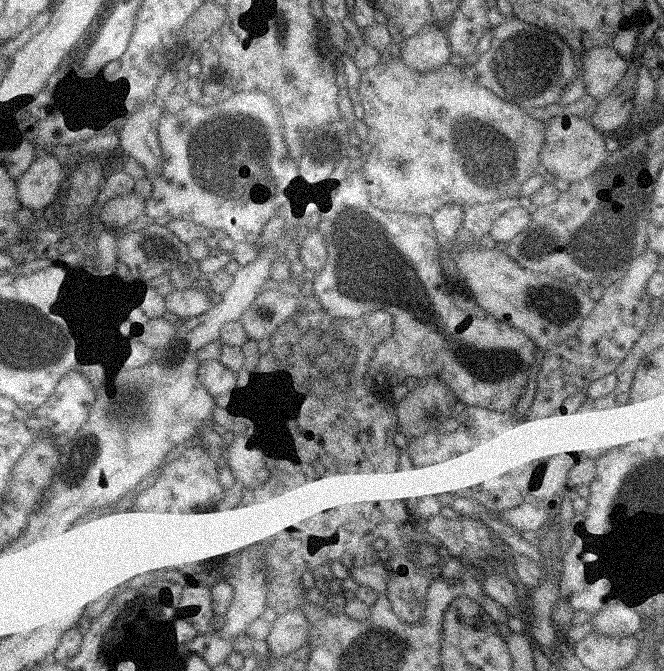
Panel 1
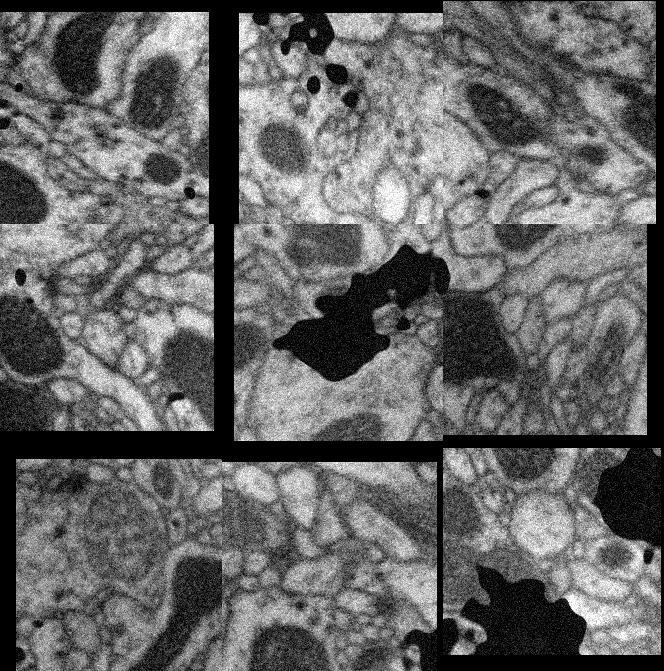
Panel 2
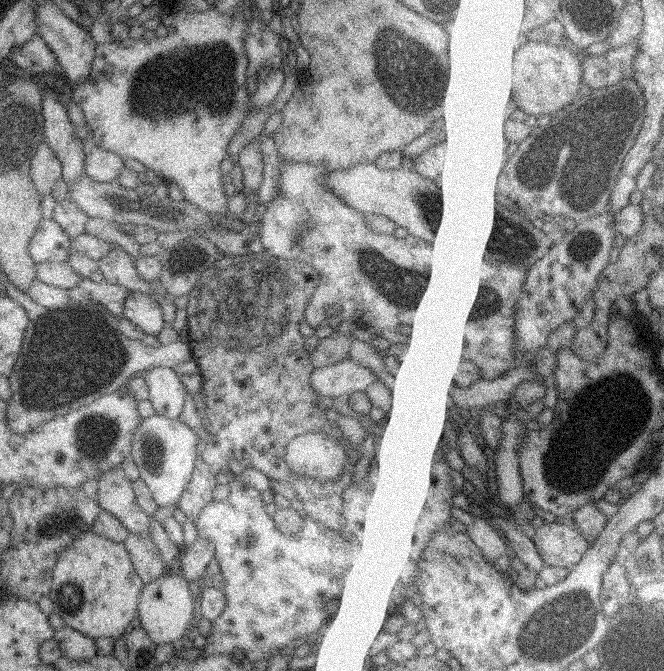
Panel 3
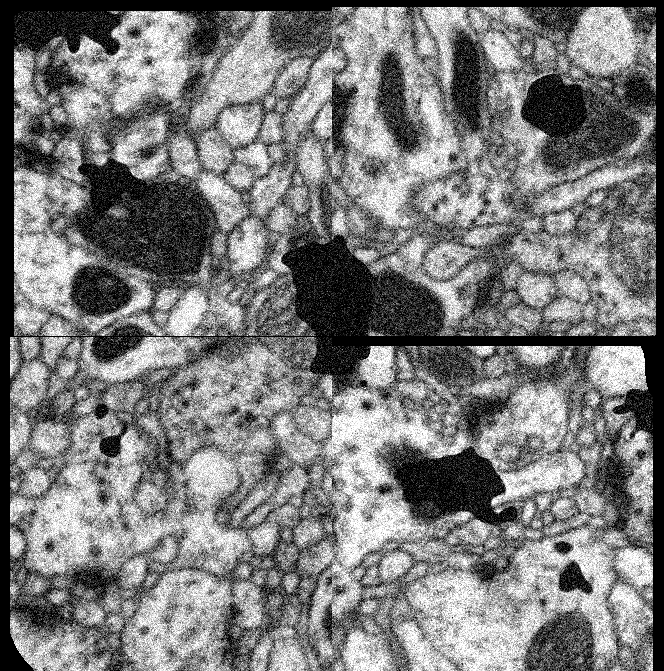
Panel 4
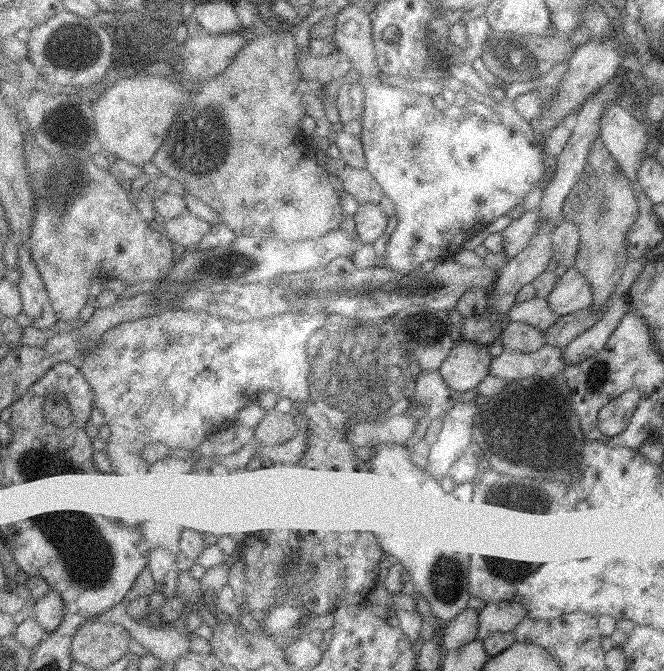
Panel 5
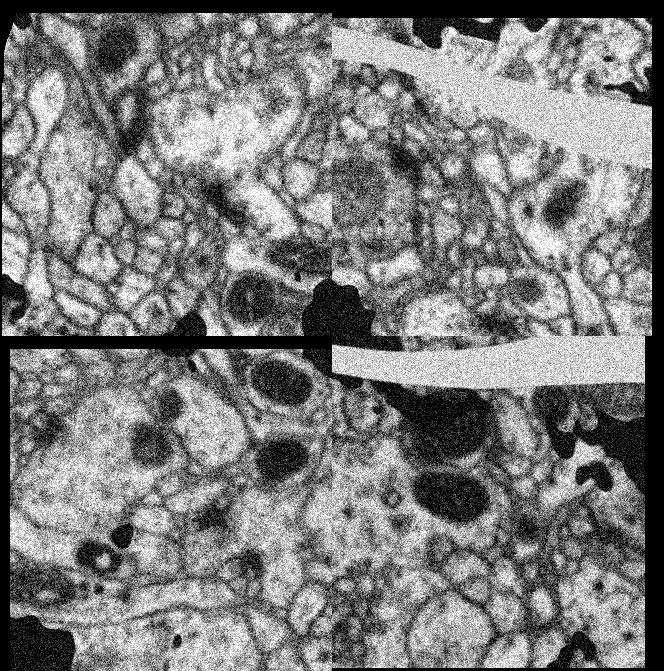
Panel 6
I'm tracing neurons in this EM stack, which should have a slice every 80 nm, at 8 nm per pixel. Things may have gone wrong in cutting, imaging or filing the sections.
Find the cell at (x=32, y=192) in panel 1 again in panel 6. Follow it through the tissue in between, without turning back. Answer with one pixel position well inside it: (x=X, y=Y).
(x=19, y=132)

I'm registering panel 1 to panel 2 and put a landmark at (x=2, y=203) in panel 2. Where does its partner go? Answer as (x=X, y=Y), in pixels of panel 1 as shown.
(x=656, y=503)

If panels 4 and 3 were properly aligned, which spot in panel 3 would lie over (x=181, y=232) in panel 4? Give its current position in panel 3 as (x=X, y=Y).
(x=92, y=343)

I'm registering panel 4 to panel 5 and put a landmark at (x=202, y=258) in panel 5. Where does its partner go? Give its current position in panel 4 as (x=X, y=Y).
(x=469, y=48)

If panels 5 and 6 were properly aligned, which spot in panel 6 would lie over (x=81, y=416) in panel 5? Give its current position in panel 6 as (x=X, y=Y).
(x=575, y=48)

